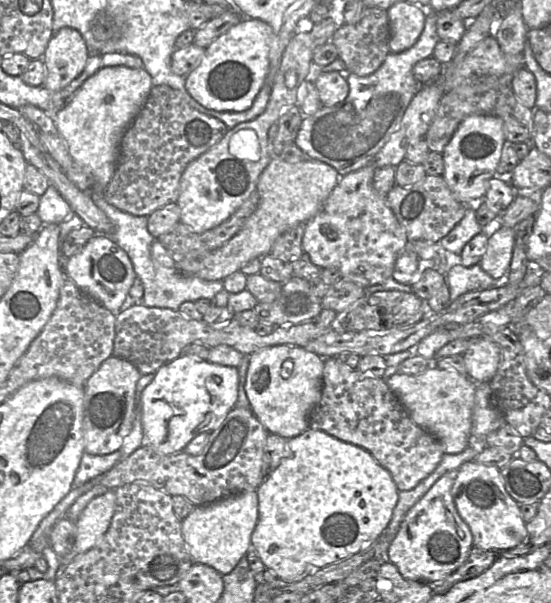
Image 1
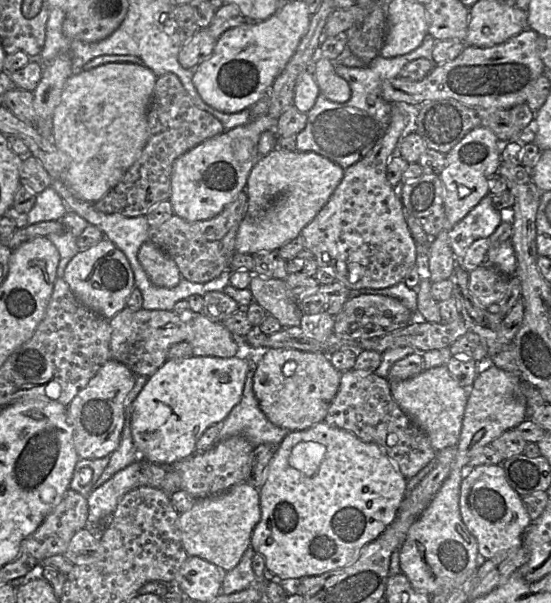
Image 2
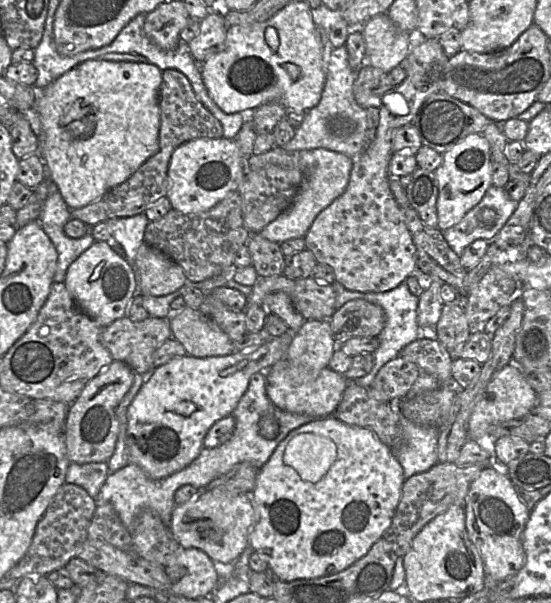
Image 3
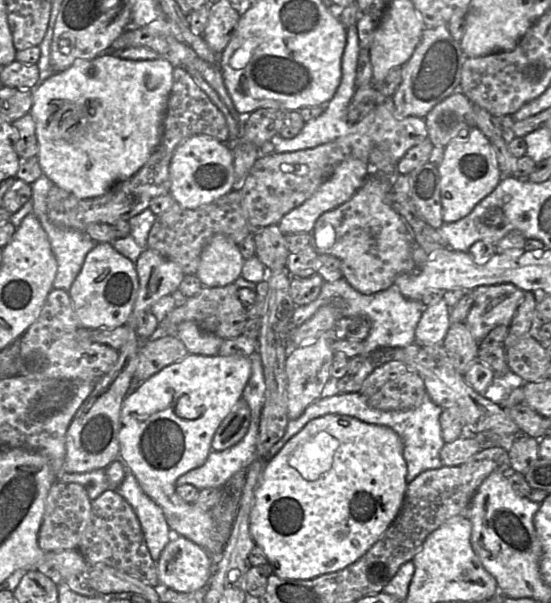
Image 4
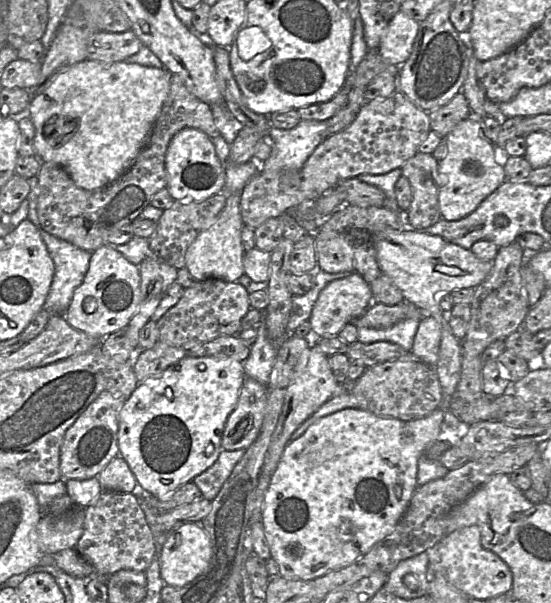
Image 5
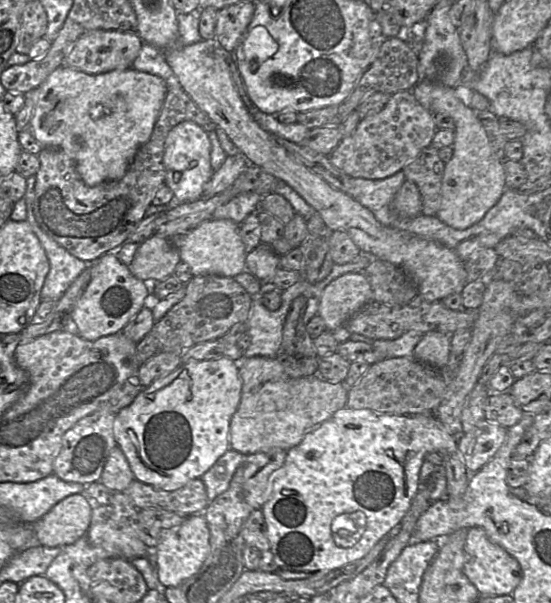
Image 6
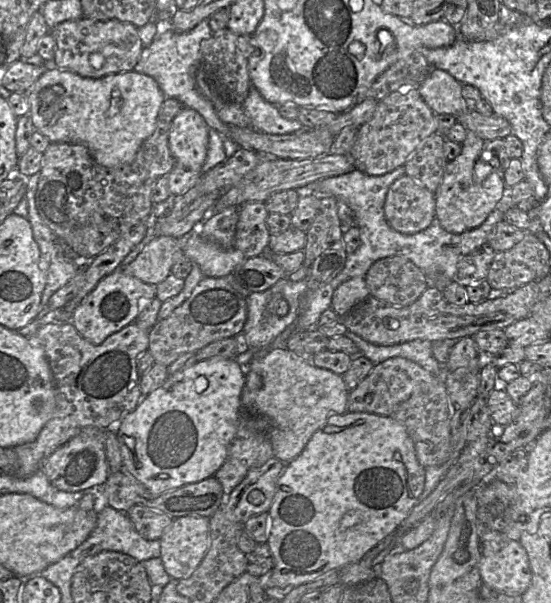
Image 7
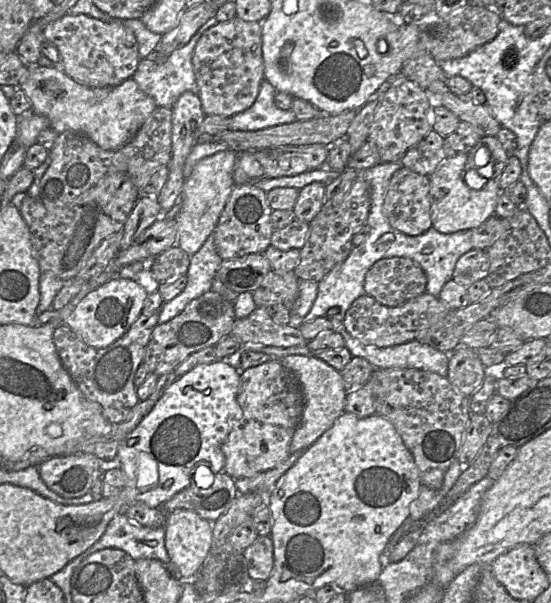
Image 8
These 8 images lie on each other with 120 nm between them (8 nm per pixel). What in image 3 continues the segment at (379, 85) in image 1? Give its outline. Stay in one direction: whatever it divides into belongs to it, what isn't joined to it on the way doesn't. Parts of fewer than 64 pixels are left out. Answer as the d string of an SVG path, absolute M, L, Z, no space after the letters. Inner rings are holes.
M346 46L334 48L326 73L326 81L320 102L307 111L302 124L295 130L294 137L282 148L286 151L310 150L324 148L342 153L351 159L356 159L369 146L367 109L361 107L354 98L353 87L357 76L349 64L349 54Z

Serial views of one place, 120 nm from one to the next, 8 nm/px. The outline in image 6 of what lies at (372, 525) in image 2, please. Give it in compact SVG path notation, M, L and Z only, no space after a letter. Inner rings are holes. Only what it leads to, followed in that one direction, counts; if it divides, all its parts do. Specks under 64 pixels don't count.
M347 406L336 411L328 420L308 432L297 446L288 450L283 466L274 473L271 498L262 506L261 511L267 526L270 551L276 563L275 573L285 580L322 577L335 569L341 568L365 556L380 539L400 523L409 510L413 498L420 489L420 469L428 453L439 453L444 461L448 497L462 495L468 487L471 472L467 470L464 464L457 443L458 439L447 431L435 413L393 415L377 413L370 409L352 409Z

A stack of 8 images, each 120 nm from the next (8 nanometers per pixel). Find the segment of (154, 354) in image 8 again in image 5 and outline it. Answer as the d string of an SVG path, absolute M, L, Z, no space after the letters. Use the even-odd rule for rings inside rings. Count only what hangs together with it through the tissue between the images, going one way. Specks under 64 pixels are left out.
M214 278L196 281L193 286L184 289L184 294L179 302L171 307L156 323L159 331L159 341L169 346L183 349L188 353L188 351L192 351L217 337L238 335L241 328L241 320L250 308L249 293L239 283L226 282Z

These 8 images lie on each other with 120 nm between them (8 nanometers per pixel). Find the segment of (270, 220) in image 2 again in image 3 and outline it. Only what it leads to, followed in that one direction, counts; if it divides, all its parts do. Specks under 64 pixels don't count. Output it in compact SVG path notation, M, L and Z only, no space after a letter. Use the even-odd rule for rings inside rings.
M277 146L266 153L251 155L246 159L248 170L257 170L267 165L294 168L302 173L302 181L292 205L259 232L263 238L281 244L289 239L304 238L317 215L344 193L353 160L342 153L324 148L286 151Z

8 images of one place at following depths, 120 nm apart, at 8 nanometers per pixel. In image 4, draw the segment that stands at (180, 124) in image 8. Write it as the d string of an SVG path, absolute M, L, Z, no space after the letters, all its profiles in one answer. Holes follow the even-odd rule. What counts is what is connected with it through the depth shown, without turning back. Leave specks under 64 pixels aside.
M192 135L175 149L169 167L169 194L185 209L210 204L233 189L234 168L232 151L226 143L209 135Z

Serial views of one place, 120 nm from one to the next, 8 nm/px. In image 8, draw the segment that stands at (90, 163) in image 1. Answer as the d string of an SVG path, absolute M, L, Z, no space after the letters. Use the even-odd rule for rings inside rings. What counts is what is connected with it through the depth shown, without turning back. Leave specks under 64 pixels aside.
M29 66L26 77L17 88L22 89L31 102L31 112L46 117L49 120L49 129L56 133L74 131L84 134L104 150L117 150L132 141L157 107L154 100L140 89L133 78L128 78L114 87L90 88L72 79L59 66Z

